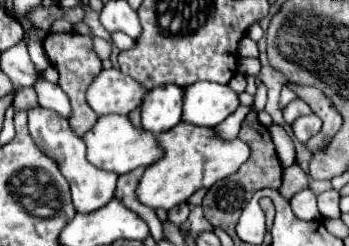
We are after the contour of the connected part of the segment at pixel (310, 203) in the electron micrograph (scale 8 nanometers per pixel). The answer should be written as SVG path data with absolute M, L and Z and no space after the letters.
M309 187L299 191L299 193L295 193L289 203L291 203L293 213L299 215L299 219L305 219L305 221L321 219L319 211L317 211L317 197L315 197L315 193Z

